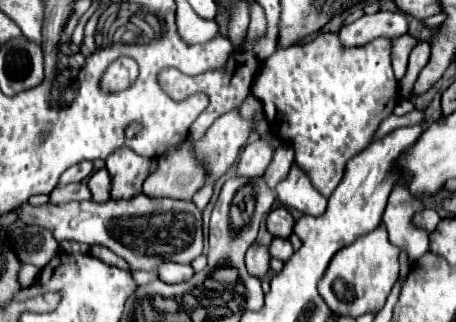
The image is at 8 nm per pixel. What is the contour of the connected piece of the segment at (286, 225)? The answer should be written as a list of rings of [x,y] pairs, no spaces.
[[[278,207],[268,215],[266,227],[274,237],[284,237],[286,239],[294,229],[294,217],[288,213],[286,207]]]

